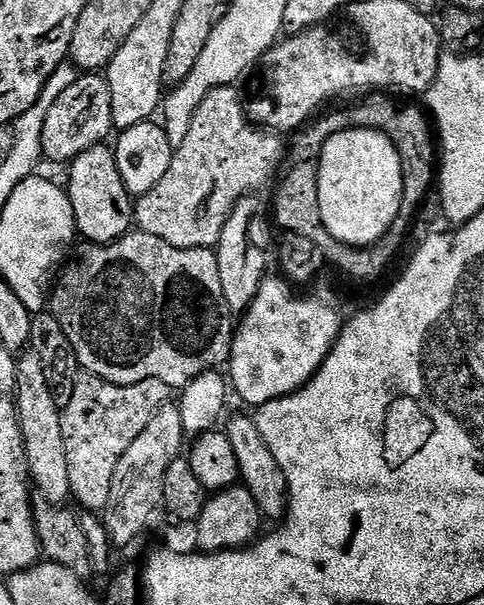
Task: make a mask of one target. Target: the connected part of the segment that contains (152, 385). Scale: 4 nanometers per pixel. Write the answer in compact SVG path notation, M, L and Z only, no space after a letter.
M89 373L79 374L72 402L61 408L65 448L68 455L68 479L73 502L90 511L102 513L109 505L113 474L124 453L158 411L171 402L172 389L164 381L149 379L121 387Z

